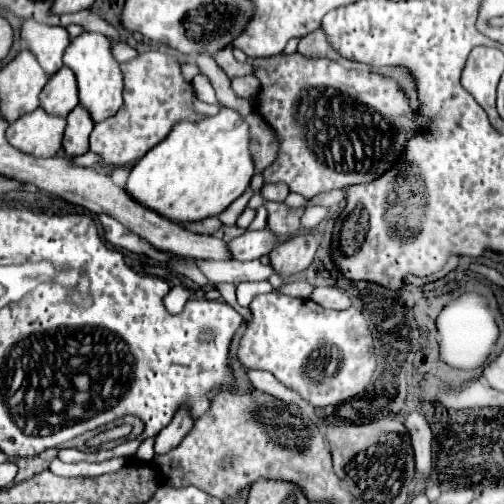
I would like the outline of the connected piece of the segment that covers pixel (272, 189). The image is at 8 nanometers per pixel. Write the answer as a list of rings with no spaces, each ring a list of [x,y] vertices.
[[[264,184],[264,188],[262,188],[264,200],[270,200],[270,202],[284,202],[288,192],[290,190],[286,184]]]

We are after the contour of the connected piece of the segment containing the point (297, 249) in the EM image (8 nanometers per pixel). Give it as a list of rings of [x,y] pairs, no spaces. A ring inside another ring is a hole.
[[[314,234],[294,236],[270,252],[270,264],[280,276],[292,276],[312,264],[318,246],[320,240]]]

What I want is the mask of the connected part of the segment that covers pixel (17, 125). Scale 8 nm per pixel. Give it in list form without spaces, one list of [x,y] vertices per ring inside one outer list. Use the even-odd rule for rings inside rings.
[[[38,106],[34,112],[14,120],[6,130],[6,138],[14,148],[22,152],[46,158],[54,156],[62,148],[64,128],[64,116],[50,114],[42,106]]]

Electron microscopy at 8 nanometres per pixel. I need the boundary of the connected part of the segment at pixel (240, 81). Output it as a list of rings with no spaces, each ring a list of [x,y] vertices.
[[[248,74],[248,76],[240,76],[240,78],[234,78],[232,80],[232,88],[234,92],[240,96],[240,98],[256,98],[258,92],[260,92],[260,80],[254,76],[254,74]]]

